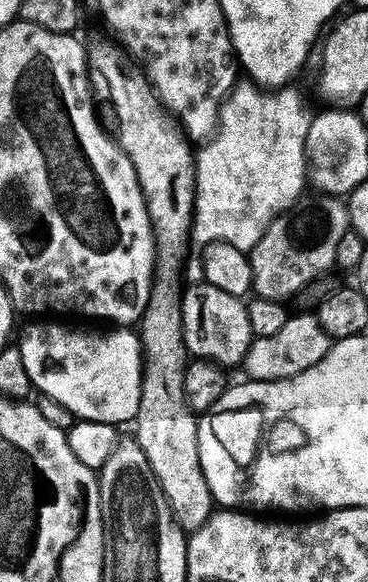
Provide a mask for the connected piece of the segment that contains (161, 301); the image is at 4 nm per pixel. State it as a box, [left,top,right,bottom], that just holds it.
[89,41,213,531]

